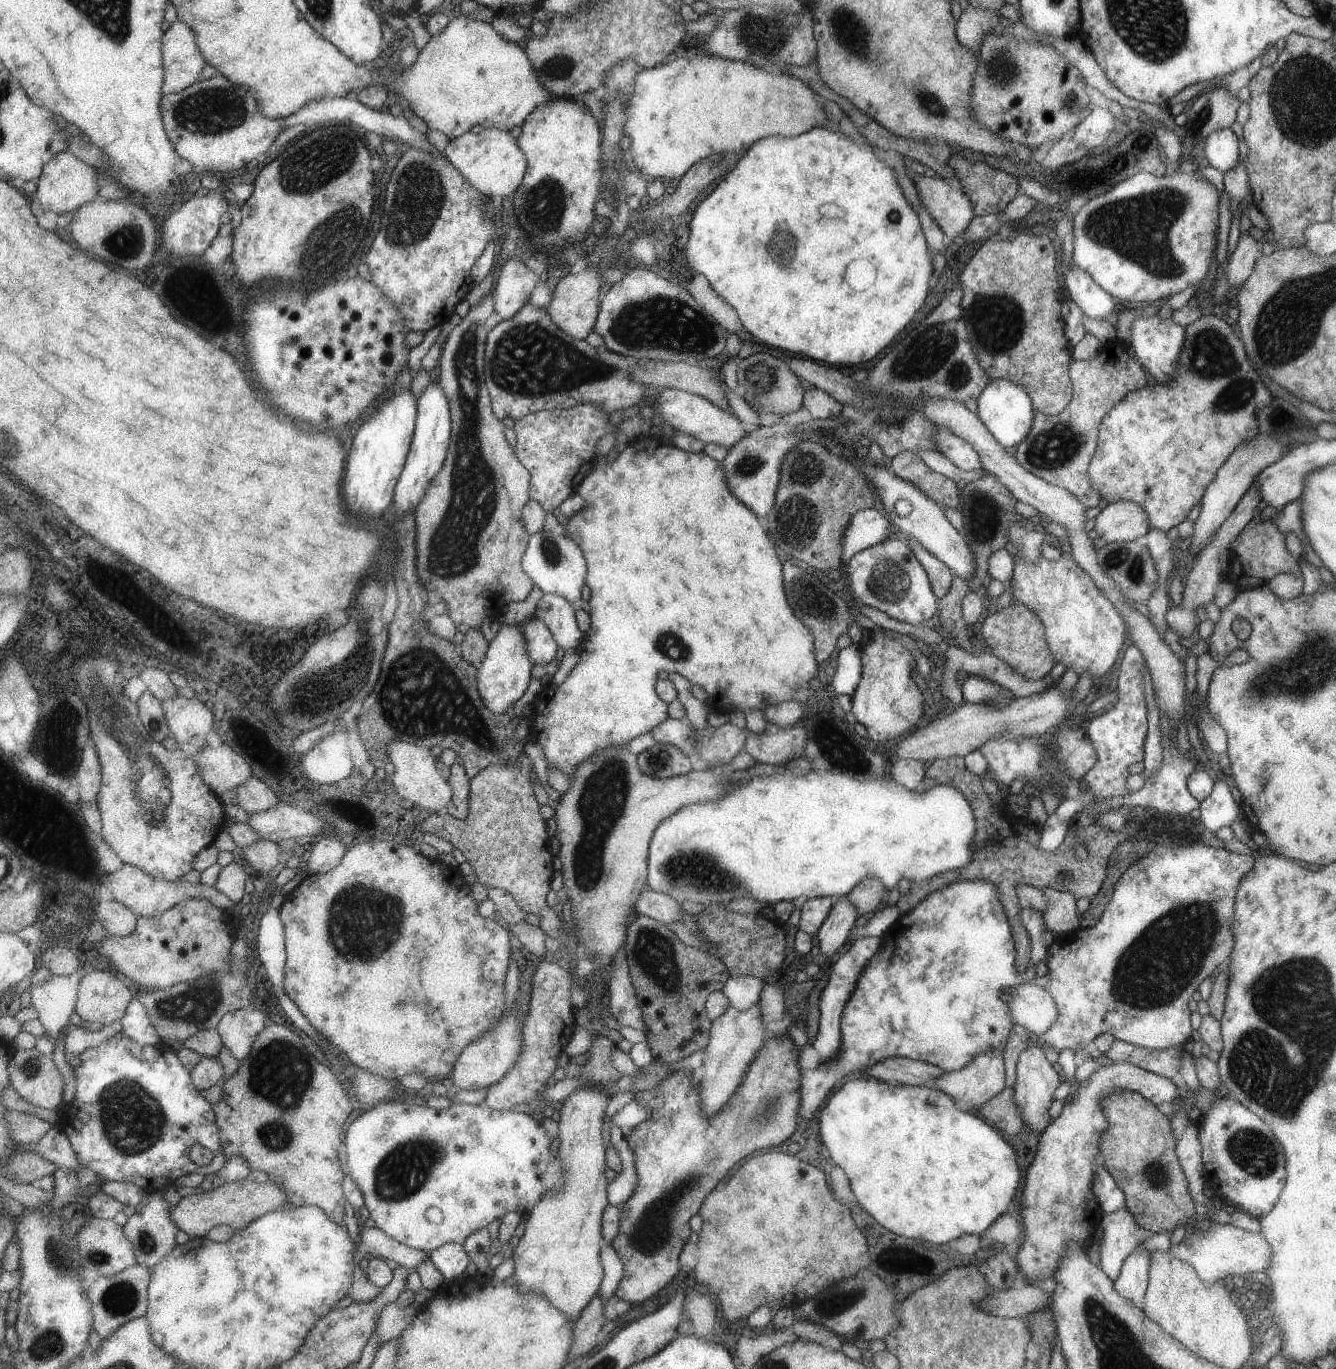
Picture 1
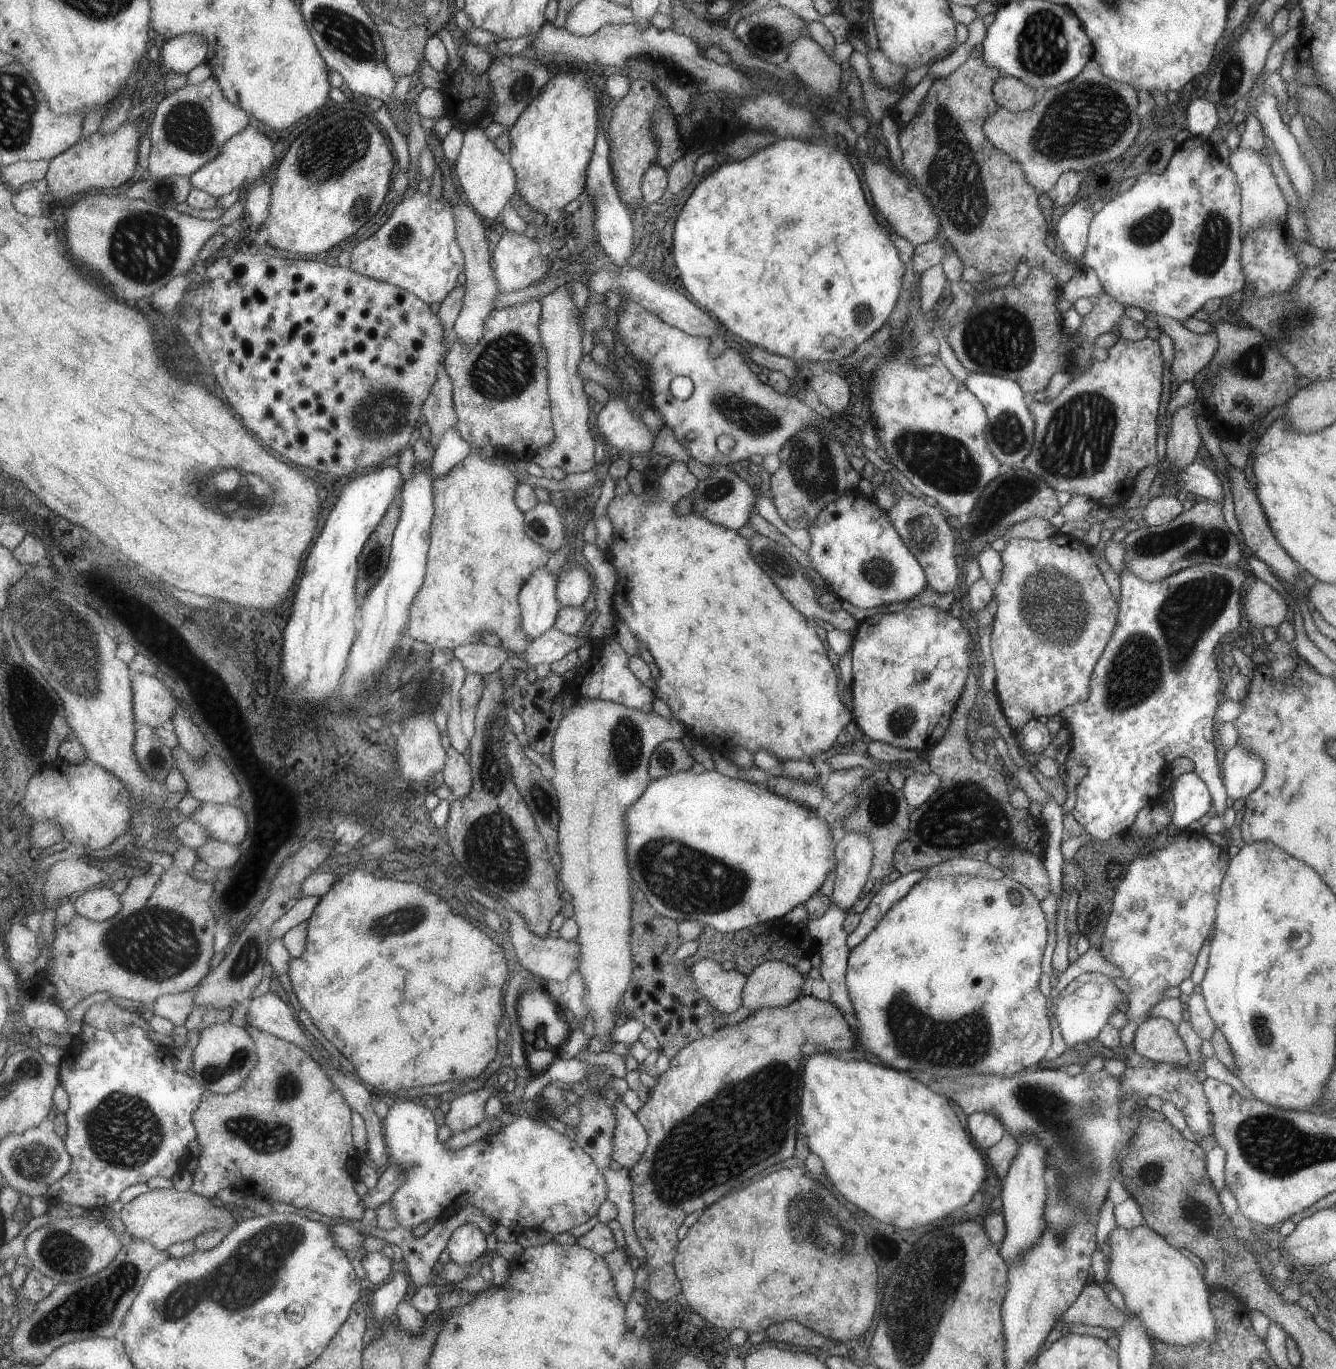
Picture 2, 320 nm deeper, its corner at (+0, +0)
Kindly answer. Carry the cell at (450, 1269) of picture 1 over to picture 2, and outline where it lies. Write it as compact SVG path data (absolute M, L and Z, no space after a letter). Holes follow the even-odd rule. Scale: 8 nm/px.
M463 1223L451 1237L448 1252L451 1259L461 1264L474 1261L475 1258L486 1253L486 1232L475 1223Z

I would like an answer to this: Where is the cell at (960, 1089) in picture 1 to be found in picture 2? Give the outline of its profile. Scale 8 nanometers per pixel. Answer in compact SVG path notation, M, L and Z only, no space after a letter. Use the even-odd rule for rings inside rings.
M971 1113L966 1120L965 1126L972 1136L973 1144L981 1151L986 1151L995 1144L1003 1134L1004 1126L989 1113Z

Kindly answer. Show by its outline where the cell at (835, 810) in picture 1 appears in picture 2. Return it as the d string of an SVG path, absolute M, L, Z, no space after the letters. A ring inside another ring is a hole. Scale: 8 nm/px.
M703 771L699 774L673 773L658 779L650 780L643 794L631 807L628 814L624 816L628 823L629 856L628 863L631 870L631 878L637 882L639 890L644 893L645 898L651 905L651 910L657 915L674 920L695 920L701 926L714 928L720 933L733 933L741 929L747 929L753 925L773 923L781 920L781 917L797 904L803 904L813 892L819 890L825 874L835 868L835 846L839 842L841 832L834 832L831 836L827 831L827 824L823 818L816 815L815 810L808 806L797 804L788 798L772 793L763 784L749 783L747 780L732 779L720 772Z

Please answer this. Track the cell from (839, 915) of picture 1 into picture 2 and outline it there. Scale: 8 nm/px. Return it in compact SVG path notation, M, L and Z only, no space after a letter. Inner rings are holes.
M842 831L835 846L835 880L830 900L842 909L857 903L872 859L871 841L860 832Z

